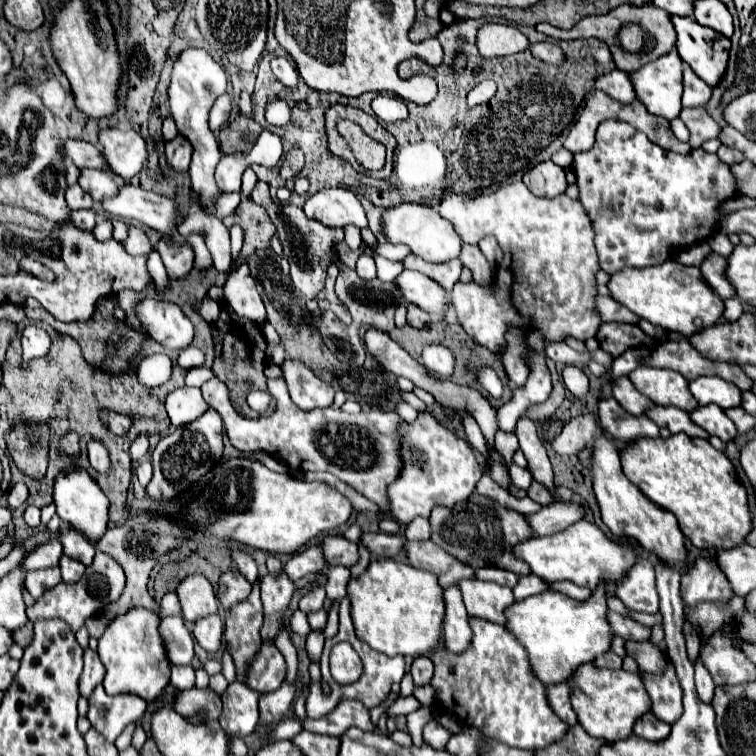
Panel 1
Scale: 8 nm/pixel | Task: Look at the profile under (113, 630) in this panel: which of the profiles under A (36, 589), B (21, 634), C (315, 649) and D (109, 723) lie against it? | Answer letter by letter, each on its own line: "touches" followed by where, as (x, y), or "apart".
A: apart
B: apart
C: apart
D: touches (123, 692)

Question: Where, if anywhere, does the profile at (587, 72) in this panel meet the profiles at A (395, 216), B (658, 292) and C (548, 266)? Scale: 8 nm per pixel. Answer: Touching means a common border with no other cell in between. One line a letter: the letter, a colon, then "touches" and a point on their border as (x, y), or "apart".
A: touches (411, 201)
B: apart
C: touches (453, 191)

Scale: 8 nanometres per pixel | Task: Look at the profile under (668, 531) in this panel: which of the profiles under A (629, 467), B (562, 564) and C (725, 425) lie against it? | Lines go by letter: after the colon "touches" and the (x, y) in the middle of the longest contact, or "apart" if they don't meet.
A: touches (649, 497)
B: touches (622, 539)
C: apart

